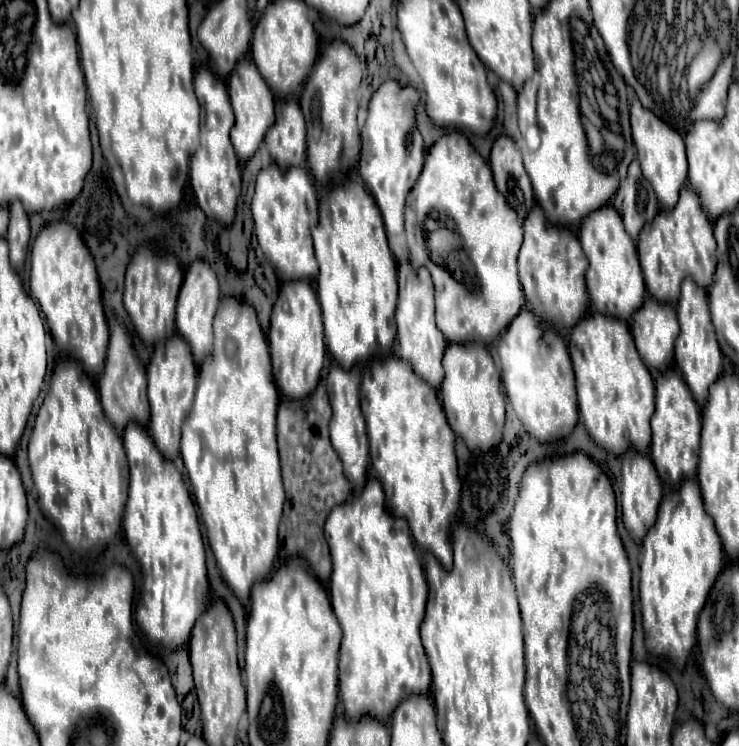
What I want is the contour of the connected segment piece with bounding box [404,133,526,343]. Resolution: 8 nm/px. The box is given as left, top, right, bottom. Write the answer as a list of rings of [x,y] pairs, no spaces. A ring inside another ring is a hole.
[[[450,133],[440,137],[426,155],[416,187],[408,195],[406,211],[406,247],[412,259],[412,267],[424,265],[436,287],[436,323],[446,341],[466,343],[494,341],[504,327],[520,313],[526,303],[522,283],[518,279],[518,251],[522,245],[522,221],[516,211],[508,207],[506,199],[496,189],[492,169],[486,159],[472,147],[472,143],[460,135]],[[432,211],[444,213],[456,227],[464,249],[474,263],[480,289],[470,291],[456,281],[446,269],[430,259],[426,245],[424,223]]]

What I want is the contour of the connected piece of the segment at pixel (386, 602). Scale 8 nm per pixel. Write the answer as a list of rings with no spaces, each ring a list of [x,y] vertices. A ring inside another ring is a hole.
[[[370,477],[362,493],[352,501],[332,509],[332,515],[324,527],[334,571],[330,579],[332,609],[342,627],[342,647],[340,647],[340,693],[344,703],[344,713],[348,719],[358,719],[364,713],[386,721],[396,705],[410,695],[430,691],[430,665],[426,651],[420,641],[420,623],[424,619],[424,607],[428,597],[428,585],[416,555],[412,533],[408,531],[408,521],[404,517],[394,517],[386,509],[384,489],[378,479]]]

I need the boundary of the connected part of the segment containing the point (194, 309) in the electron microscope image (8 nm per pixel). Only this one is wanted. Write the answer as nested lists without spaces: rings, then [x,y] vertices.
[[[198,257],[190,263],[184,275],[184,283],[178,295],[178,309],[176,309],[176,329],[188,341],[196,363],[200,365],[212,351],[212,321],[216,315],[216,307],[220,301],[220,289],[214,269],[204,257]]]

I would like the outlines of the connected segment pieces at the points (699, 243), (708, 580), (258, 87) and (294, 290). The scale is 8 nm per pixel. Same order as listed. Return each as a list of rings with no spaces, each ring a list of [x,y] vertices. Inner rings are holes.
[[[690,185],[680,189],[680,201],[672,211],[660,211],[638,237],[638,255],[646,281],[646,291],[658,301],[676,305],[680,295],[680,283],[686,275],[692,275],[700,287],[712,285],[716,271],[716,241],[712,233],[712,221],[702,209],[700,195]]]
[[[684,479],[678,489],[662,497],[656,523],[642,539],[640,603],[646,647],[654,655],[670,655],[676,665],[684,665],[696,645],[698,613],[706,603],[720,567],[720,535],[716,535],[712,517],[704,511],[700,487],[692,479]]]
[[[250,57],[240,59],[240,63],[234,67],[230,81],[228,81],[228,91],[230,91],[230,101],[232,101],[232,109],[236,115],[236,125],[232,129],[232,143],[236,147],[236,155],[246,161],[250,159],[256,149],[260,147],[268,123],[274,123],[274,95],[268,87],[268,83],[264,83],[264,77],[260,75],[256,63],[252,63]]]
[[[294,279],[280,287],[268,329],[268,347],[280,393],[292,395],[292,399],[304,399],[304,395],[310,395],[312,387],[316,387],[316,379],[322,375],[326,357],[320,303],[310,281]]]

